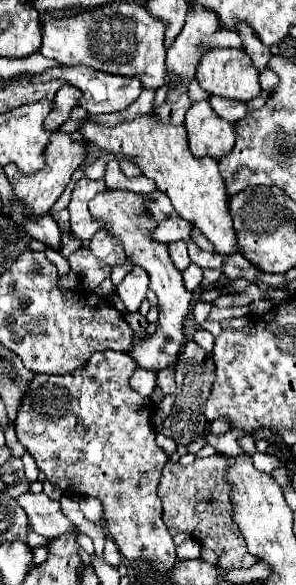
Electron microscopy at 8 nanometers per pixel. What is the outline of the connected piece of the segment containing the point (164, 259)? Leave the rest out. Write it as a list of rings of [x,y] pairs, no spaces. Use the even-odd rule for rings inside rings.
[[[107,189],[99,195],[95,195],[89,203],[89,211],[93,219],[99,219],[103,223],[103,229],[113,235],[115,241],[119,241],[125,249],[125,255],[139,267],[143,267],[149,277],[151,277],[151,285],[149,289],[155,291],[159,303],[159,321],[157,321],[157,331],[143,341],[137,341],[133,351],[129,353],[139,367],[143,369],[151,369],[151,371],[161,371],[165,367],[175,367],[175,361],[185,345],[185,335],[183,335],[183,321],[189,315],[191,309],[191,301],[193,301],[193,293],[185,289],[183,285],[183,277],[181,271],[173,265],[167,245],[159,243],[153,239],[153,231],[157,227],[157,223],[151,219],[149,209],[147,209],[149,197],[141,195],[141,193],[133,193],[127,189]]]

